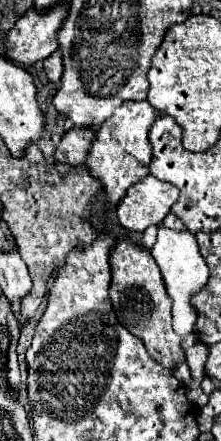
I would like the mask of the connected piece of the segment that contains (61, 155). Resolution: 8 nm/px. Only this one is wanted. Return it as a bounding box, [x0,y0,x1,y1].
[56,128,94,164]

